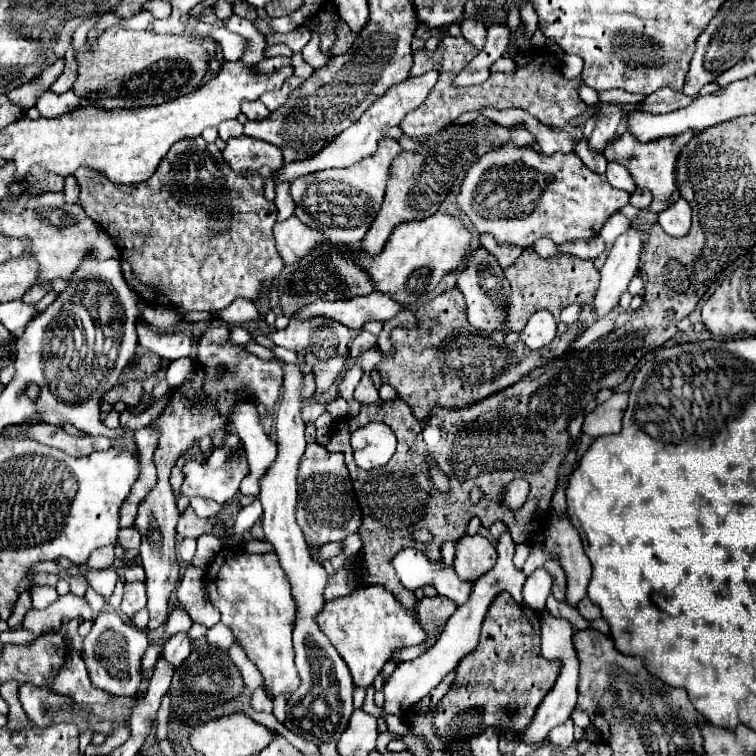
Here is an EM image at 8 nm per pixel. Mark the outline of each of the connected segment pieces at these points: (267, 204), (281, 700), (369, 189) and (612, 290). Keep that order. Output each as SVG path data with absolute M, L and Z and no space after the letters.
M197 136L195 140L179 140L173 144L159 162L159 168L151 176L151 180L145 180L143 184L113 184L105 176L79 168L75 172L77 184L81 186L81 204L83 210L87 210L87 216L91 216L119 246L121 250L121 268L127 284L137 292L137 296L147 304L147 306L161 306L161 308L183 308L185 312L193 310L223 310L227 308L235 298L247 298L247 300L257 300L261 290L271 290L275 276L281 272L283 262L275 250L275 238L273 238L273 226L277 220L277 208L271 200L263 196L263 178L259 172L233 172L231 166L223 160L223 152L215 146L203 140L203 136Z
M277 696L273 700L273 716L279 720L279 722L285 722L287 718L287 696Z
M383 138L375 156L367 156L351 168L313 172L311 176L293 180L289 192L295 202L295 216L299 216L303 224L327 232L327 236L331 236L333 240L351 244L361 242L381 208L385 182L389 176L389 164L397 154L401 154L401 146L397 144L397 140Z
M637 228L627 230L615 240L607 262L601 268L601 282L593 296L593 314L597 320L619 306L619 300L627 292L631 278L637 274L641 244L643 232Z

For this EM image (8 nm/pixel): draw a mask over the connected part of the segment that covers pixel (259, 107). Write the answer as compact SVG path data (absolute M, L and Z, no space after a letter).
M255 100L255 102L243 102L243 108L241 108L241 112L249 118L249 120L263 120L263 118L267 118L269 116L269 110L267 110L267 106L263 106L259 100Z

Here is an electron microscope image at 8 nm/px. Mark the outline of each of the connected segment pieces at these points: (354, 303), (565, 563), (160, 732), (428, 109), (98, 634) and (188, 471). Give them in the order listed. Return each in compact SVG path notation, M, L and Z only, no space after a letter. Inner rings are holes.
M373 292L369 296L355 296L351 300L315 300L299 308L293 318L309 320L311 316L325 316L339 324L345 324L351 330L359 330L365 322L371 320L389 320L401 310L401 304L393 302L389 296Z
M563 516L561 520L551 518L547 526L547 544L543 544L547 552L551 552L557 562L563 566L567 576L567 598L565 602L573 608L587 594L587 584L591 578L591 564L583 552L583 544L579 540L577 530Z
M166 694L161 701L161 705L159 707L157 713L157 732L155 732L155 736L157 738L165 738L167 736L167 723L170 714L170 704L171 704L171 696Z
M447 32L441 34L441 42L437 46L435 52L429 50L417 50L413 54L413 76L419 76L427 70L433 68L433 60L441 58L441 66L439 66L439 80L435 84L435 88L431 90L431 94L427 96L427 100L421 104L419 110L409 112L403 120L401 120L401 130L409 136L409 138L427 138L433 136L435 132L443 130L447 124L451 124L453 120L457 120L461 114L471 112L471 110L481 110L481 108L495 108L495 110L505 110L505 108L523 108L529 114L533 114L541 124L547 124L552 127L564 127L572 119L581 115L585 111L597 116L597 126L591 132L589 138L589 148L595 152L603 152L607 142L611 138L615 138L619 122L621 122L621 106L615 104L607 104L599 109L593 109L591 106L583 104L577 96L577 88L581 86L581 80L565 80L559 74L559 60L551 54L545 52L535 52L533 60L529 66L525 68L517 68L515 74L491 74L487 82L483 82L481 86L471 86L471 88L457 88L453 86L453 78L457 76L457 72L461 70L461 56L475 56L477 48L467 42L463 36L451 36ZM547 64L553 64L553 68L549 68Z
M101 612L93 620L93 628L83 640L83 660L87 664L93 686L113 694L113 684L123 684L119 694L137 696L139 694L137 684L141 684L141 678L143 678L139 662L147 646L149 646L149 636L145 630L129 624L117 612Z
M229 426L223 448L213 450L205 464L187 462L187 464L183 466L183 472L185 472L185 482L183 482L183 486L181 486L181 494L189 496L189 498L191 498L191 496L211 498L211 500L221 502L221 504L223 504L223 502L227 502L227 500L237 492L237 488L239 488L241 480L243 480L243 478L245 478L245 474L249 472L249 468L247 468L247 458L245 458L245 452L243 452L243 444L241 444L241 440L239 440L239 436L237 436L235 428L233 428L233 426ZM235 448L237 448L237 450L241 450L241 452L239 452L239 456L237 456L237 458L229 458L229 452L231 452L231 450L235 450Z

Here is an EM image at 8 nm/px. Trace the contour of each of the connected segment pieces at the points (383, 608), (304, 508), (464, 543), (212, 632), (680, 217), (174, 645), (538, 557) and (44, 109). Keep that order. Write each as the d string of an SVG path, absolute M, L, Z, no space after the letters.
M383 586L357 588L347 596L329 600L315 620L347 662L355 686L369 686L393 650L415 646L425 640L425 632L419 626L415 612L407 612Z
M307 444L307 450L301 458L299 478L297 478L297 524L305 534L307 544L321 546L329 542L341 542L349 534L357 532L361 524L359 506L353 494L347 466L343 454L329 452L321 444Z
M463 536L457 544L455 556L455 572L461 580L475 582L479 576L487 574L497 560L497 550L491 540L485 536Z
M215 624L213 628L209 628L207 632L205 632L205 640L207 640L207 644L211 644L211 646L217 646L217 648L221 648L221 650L227 650L235 640L233 640L233 634L229 632L229 628L225 626L225 624Z
M677 198L669 208L659 212L659 224L669 236L687 236L691 230L691 206L687 200Z
M175 634L173 638L167 640L167 646L163 648L163 658L177 670L189 656L191 652L191 642L187 634Z
M533 546L533 550L531 550L531 554L529 554L529 558L527 558L527 562L525 562L525 566L523 566L523 572L525 572L525 576L531 576L537 568L541 568L543 564L545 564L545 560L551 560L553 556L549 556L547 552L543 552L543 548L539 546Z
M49 88L47 92L43 92L43 96L37 98L37 104L35 106L41 112L41 116L55 118L55 116L61 116L65 112L71 112L79 104L81 104L81 100L79 100L79 96L75 96L73 90L63 92L63 94L57 94L57 92L53 92Z

